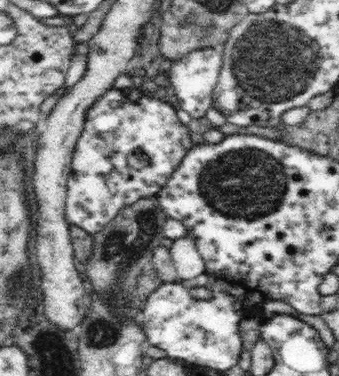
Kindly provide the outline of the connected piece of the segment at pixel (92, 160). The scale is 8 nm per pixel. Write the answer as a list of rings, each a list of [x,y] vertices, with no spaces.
[[[136,87],[109,89],[91,103],[71,159],[65,207],[69,224],[81,227],[81,230],[93,235],[105,229],[125,207],[139,199],[156,195],[193,145],[190,130],[188,126],[181,124],[176,110],[175,104],[166,102],[157,95],[142,92]]]

